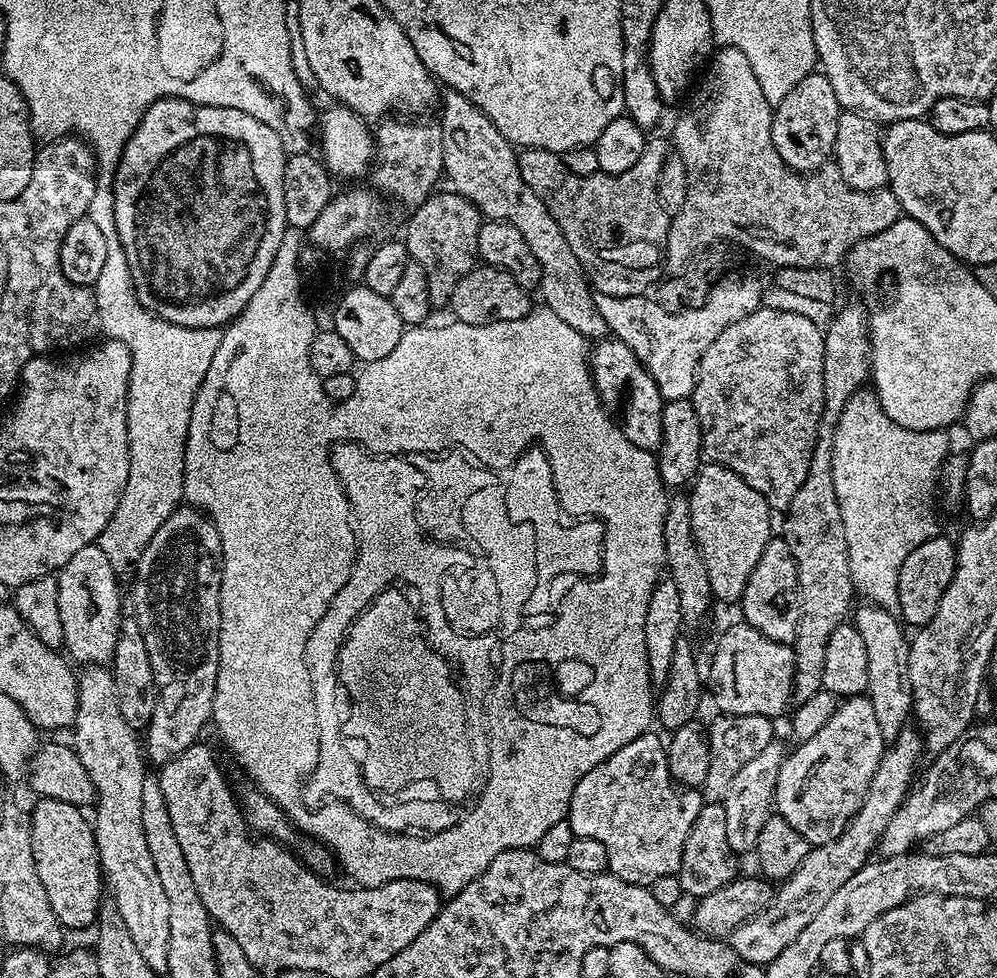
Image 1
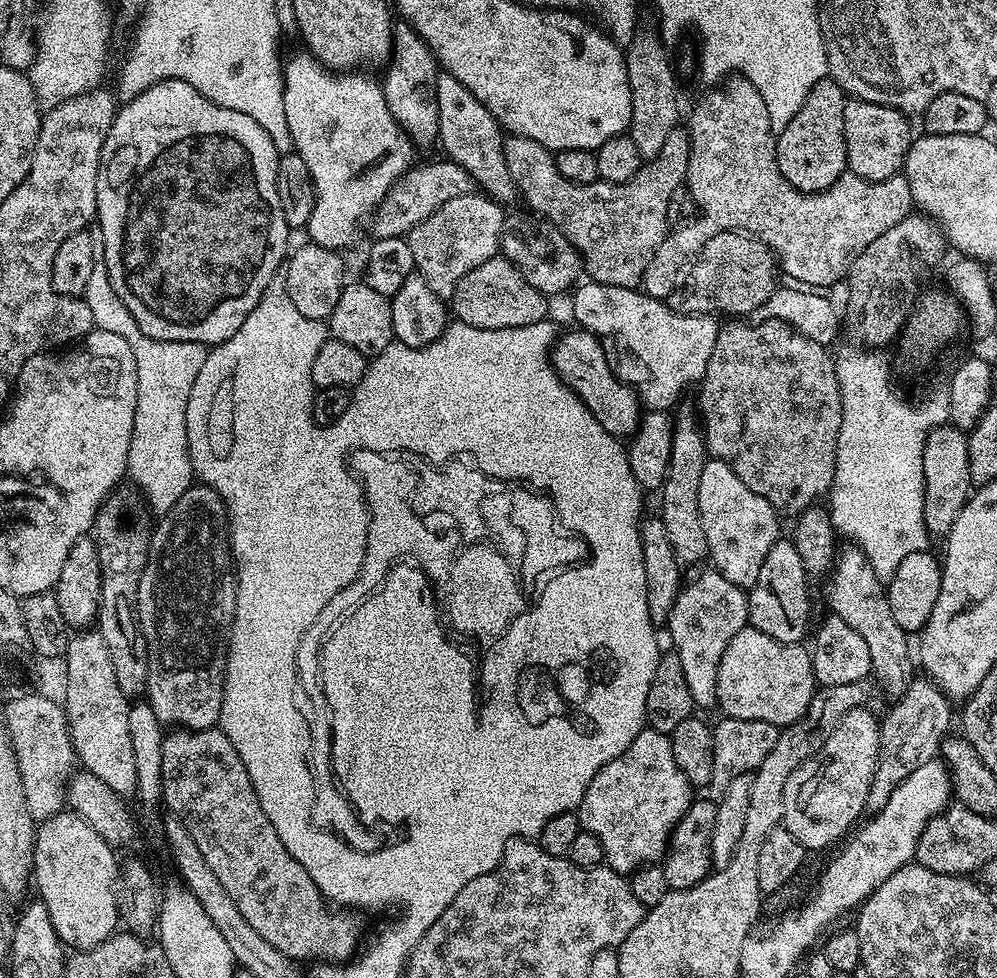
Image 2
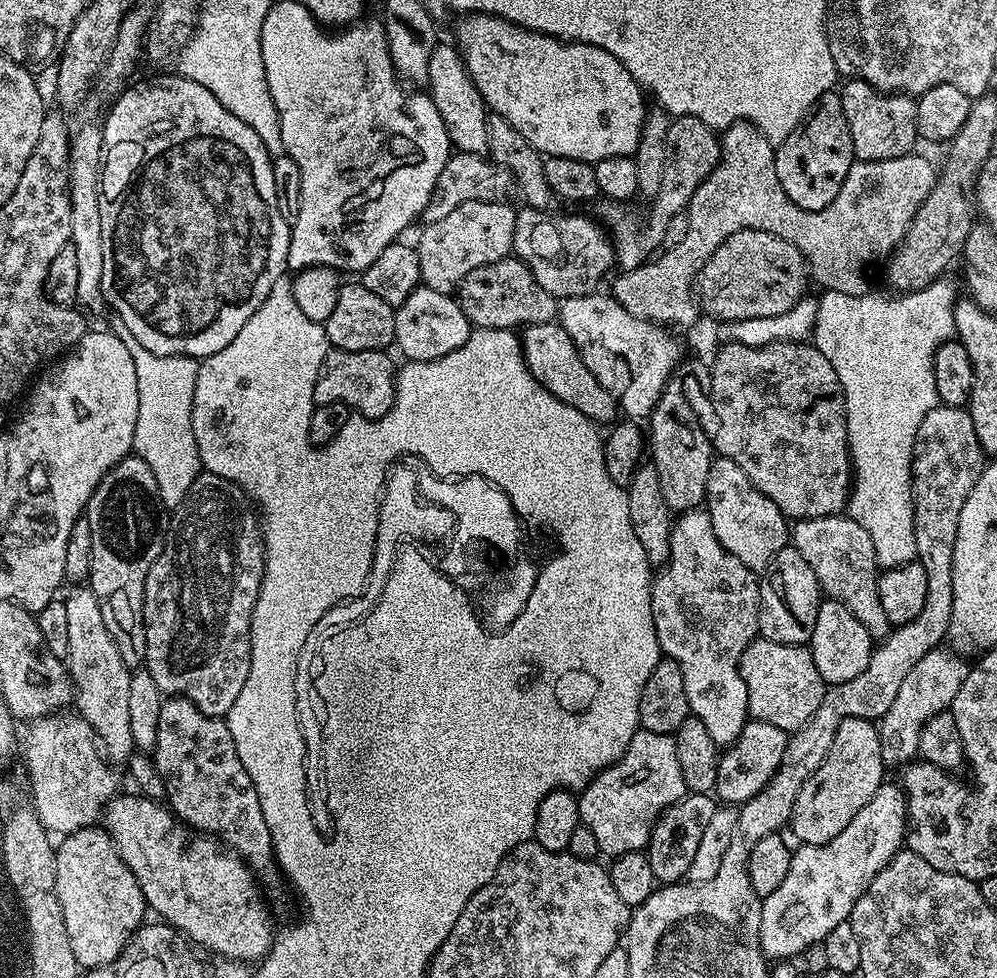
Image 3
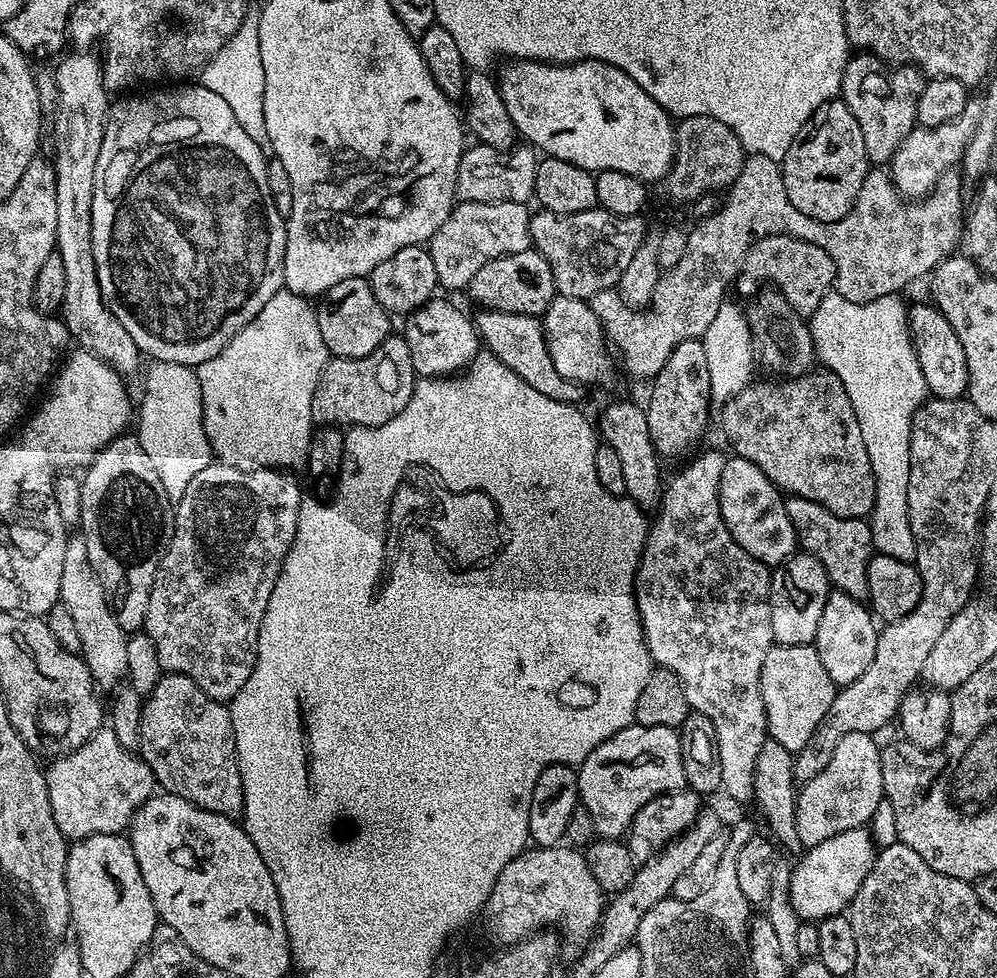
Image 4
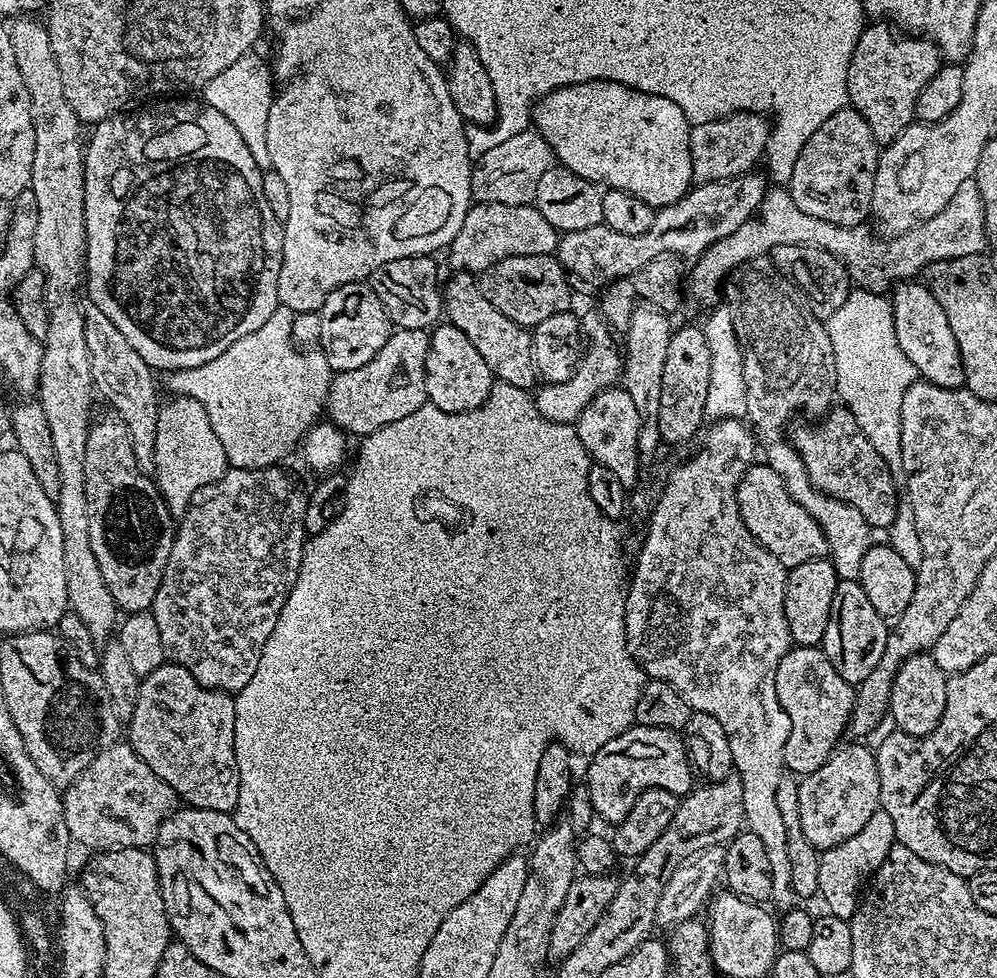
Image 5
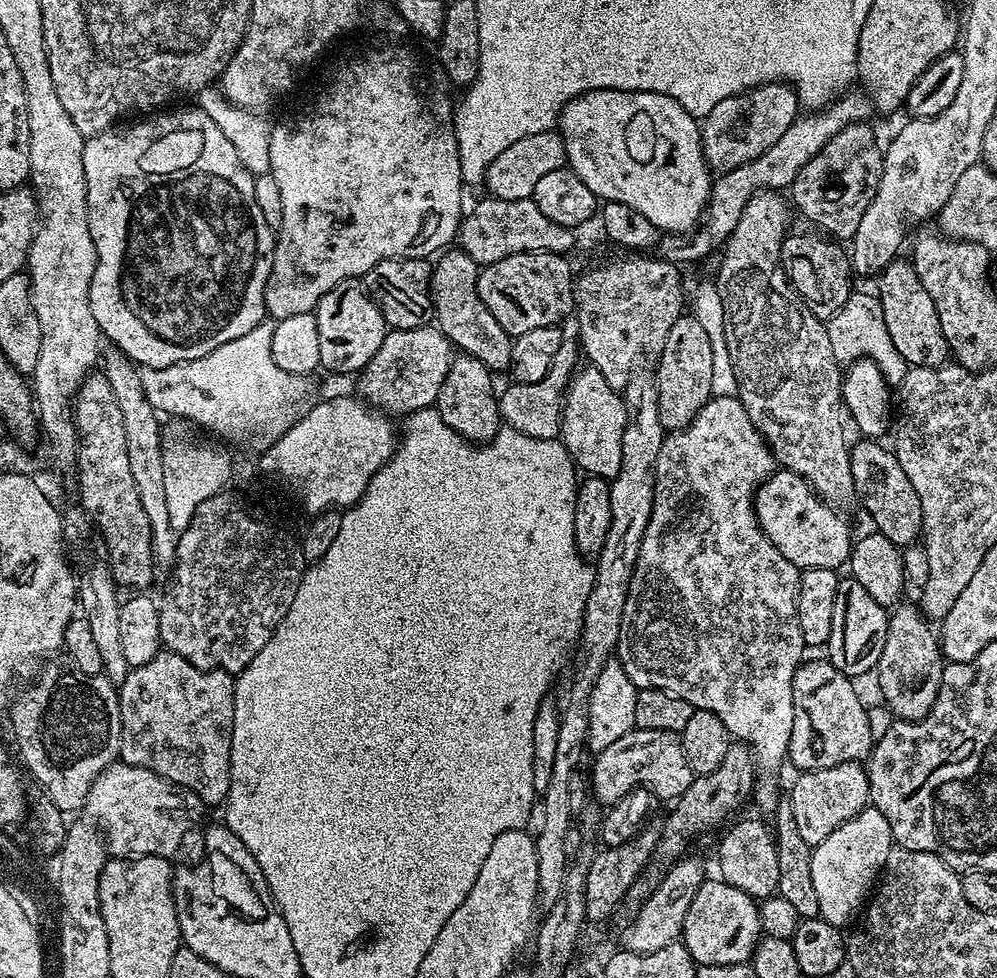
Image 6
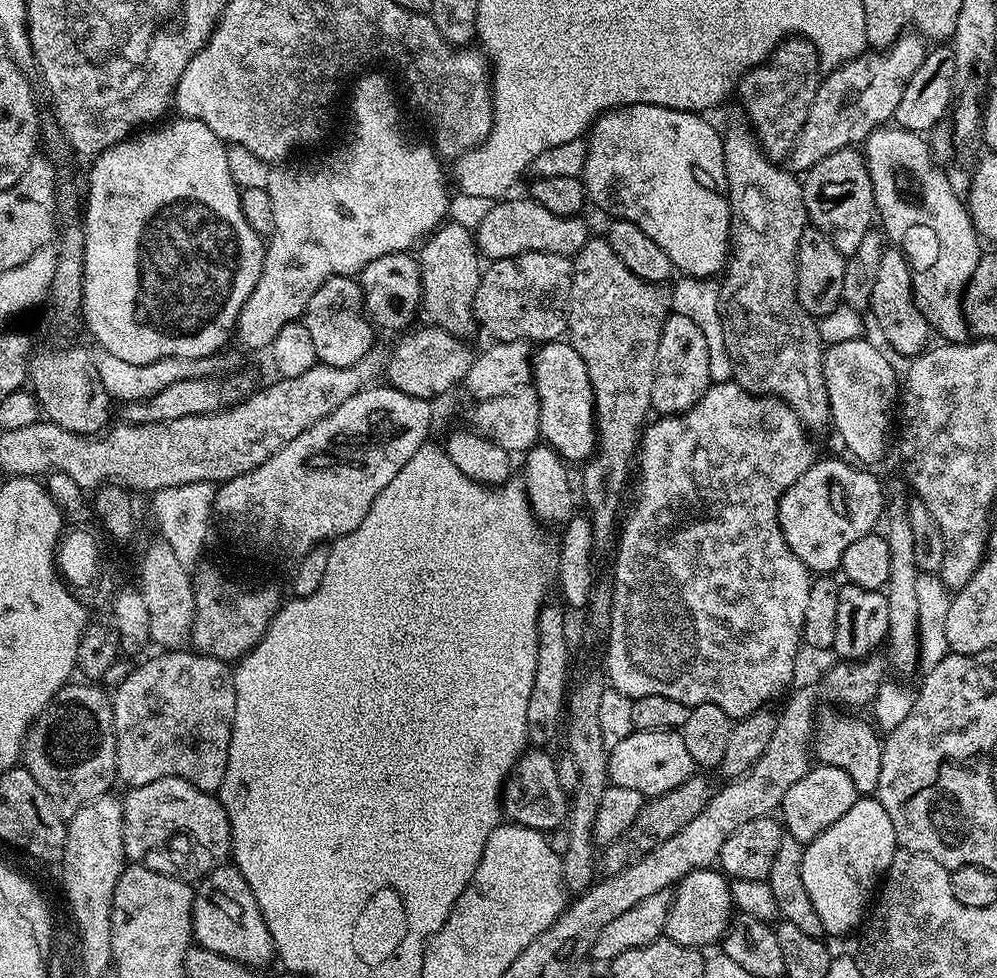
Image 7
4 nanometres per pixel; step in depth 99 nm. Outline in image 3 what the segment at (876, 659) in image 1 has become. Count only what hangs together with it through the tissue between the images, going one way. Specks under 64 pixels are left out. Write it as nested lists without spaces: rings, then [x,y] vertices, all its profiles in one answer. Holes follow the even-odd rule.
[[[847,514],[797,520],[790,528],[790,544],[798,550],[798,554],[802,554],[802,558],[806,558],[806,562],[810,562],[810,570],[814,570],[814,578],[818,578],[821,593],[829,600],[842,602],[842,606],[846,606],[846,610],[850,610],[850,614],[854,614],[854,618],[858,618],[858,622],[866,626],[873,641],[883,640],[892,631],[894,626],[886,618],[886,610],[882,610],[882,598],[878,598],[880,578],[874,541],[866,530],[862,530],[862,526],[858,526],[858,522],[854,522]]]

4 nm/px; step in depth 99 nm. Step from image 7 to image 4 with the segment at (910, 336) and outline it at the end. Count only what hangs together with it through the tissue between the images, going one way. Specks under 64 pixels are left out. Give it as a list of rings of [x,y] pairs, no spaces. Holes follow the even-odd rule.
[[[935,303],[912,304],[908,309],[908,332],[912,335],[912,344],[916,347],[918,366],[926,378],[929,393],[938,400],[959,400],[968,391],[968,367],[966,350],[954,334],[954,326],[946,322]]]

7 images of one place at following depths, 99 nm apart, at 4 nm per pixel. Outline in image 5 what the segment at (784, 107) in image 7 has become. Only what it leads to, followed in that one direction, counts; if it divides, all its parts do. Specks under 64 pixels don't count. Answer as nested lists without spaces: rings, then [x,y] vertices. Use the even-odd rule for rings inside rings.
[[[738,112],[722,120],[691,125],[690,150],[692,151],[693,181],[709,184],[715,180],[729,180],[751,172],[765,159],[770,135],[770,124],[761,113]]]

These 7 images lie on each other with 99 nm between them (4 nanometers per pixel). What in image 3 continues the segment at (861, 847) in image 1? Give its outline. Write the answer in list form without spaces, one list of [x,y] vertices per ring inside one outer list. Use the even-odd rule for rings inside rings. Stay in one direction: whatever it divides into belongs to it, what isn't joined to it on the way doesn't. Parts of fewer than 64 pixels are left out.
[[[943,647],[935,648],[934,651],[918,658],[918,662],[914,662],[910,674],[906,674],[906,678],[902,681],[890,710],[886,710],[886,714],[880,717],[878,727],[885,765],[903,766],[915,761],[920,751],[922,726],[926,726],[926,722],[930,722],[930,718],[934,718],[939,712],[951,709],[954,694],[958,694],[970,664],[969,661],[964,661],[967,659],[963,655],[955,651],[944,651]]]

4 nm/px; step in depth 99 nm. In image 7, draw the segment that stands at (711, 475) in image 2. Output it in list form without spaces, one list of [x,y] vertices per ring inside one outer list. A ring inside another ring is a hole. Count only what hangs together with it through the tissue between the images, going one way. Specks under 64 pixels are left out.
[[[817,459],[780,499],[778,522],[786,546],[790,546],[813,573],[835,573],[846,549],[858,542],[858,538],[873,535],[875,528],[872,527],[876,523],[877,527],[885,515],[886,496],[884,500],[879,478],[872,470],[852,464],[844,460]]]

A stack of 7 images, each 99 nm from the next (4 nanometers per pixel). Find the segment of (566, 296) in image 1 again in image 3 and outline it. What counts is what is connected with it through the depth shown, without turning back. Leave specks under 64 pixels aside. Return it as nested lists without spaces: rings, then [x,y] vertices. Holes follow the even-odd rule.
[[[438,42],[430,54],[430,70],[426,91],[431,96],[434,106],[446,122],[446,130],[452,139],[453,149],[457,152],[484,154],[488,152],[488,118],[489,109],[484,103],[474,78],[470,78],[468,68],[464,65],[464,56],[455,43]]]

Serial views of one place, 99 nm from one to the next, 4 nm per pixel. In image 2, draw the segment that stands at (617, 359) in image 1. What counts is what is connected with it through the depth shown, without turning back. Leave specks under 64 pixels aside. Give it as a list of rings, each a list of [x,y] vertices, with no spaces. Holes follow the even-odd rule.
[[[561,331],[557,335],[550,353],[553,370],[556,371],[562,383],[577,398],[584,401],[590,414],[594,414],[594,418],[598,418],[598,426],[602,426],[602,430],[606,430],[617,438],[631,437],[637,426],[640,425],[642,415],[639,396],[629,384],[622,383],[619,376],[616,375],[601,337],[596,336],[593,332],[575,331]]]

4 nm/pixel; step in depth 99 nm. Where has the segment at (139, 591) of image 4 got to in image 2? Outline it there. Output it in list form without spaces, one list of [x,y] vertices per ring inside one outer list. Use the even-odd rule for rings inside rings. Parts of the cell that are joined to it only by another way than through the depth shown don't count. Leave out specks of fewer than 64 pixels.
[[[117,486],[108,493],[98,510],[94,525],[94,539],[101,562],[98,631],[106,642],[106,650],[110,650],[110,663],[114,666],[118,688],[126,697],[140,698],[145,695],[148,686],[150,662],[148,647],[140,632],[140,621],[136,619],[136,595],[152,545],[154,516],[139,488],[124,487]]]

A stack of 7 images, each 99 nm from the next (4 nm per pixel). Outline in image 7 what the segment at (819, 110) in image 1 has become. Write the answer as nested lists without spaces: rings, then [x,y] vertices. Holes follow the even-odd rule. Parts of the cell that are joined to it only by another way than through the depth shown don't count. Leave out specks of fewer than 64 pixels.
[[[849,146],[822,158],[803,173],[804,205],[811,227],[817,228],[846,258],[858,250],[859,243],[873,227],[876,216],[874,186],[870,182],[864,153],[859,147]]]

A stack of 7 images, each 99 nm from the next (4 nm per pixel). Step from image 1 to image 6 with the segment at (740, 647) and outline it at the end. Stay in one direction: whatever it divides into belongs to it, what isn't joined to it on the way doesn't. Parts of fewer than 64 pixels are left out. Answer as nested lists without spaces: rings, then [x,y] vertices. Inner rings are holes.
[[[805,659],[794,674],[794,730],[790,734],[788,760],[800,772],[822,770],[851,760],[867,761],[872,752],[872,720],[856,693],[851,679],[839,672],[827,659]]]

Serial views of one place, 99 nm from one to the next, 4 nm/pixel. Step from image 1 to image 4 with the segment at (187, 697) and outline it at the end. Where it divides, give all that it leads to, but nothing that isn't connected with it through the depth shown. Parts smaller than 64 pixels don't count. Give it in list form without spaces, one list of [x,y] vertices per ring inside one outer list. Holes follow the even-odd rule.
[[[213,462],[193,478],[186,486],[186,494],[174,504],[176,529],[150,590],[143,631],[154,642],[165,673],[177,672],[190,678],[210,698],[221,702],[235,698],[256,665],[262,618],[296,537],[302,493],[292,476],[295,475],[275,468],[247,472]]]

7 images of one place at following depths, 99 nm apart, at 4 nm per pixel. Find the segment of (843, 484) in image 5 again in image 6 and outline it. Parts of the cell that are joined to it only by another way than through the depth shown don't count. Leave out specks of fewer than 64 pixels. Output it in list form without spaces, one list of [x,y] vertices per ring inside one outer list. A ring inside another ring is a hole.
[[[860,438],[850,448],[850,466],[859,503],[864,503],[868,516],[873,520],[875,531],[882,533],[890,542],[904,546],[909,541],[921,539],[924,531],[922,522],[922,502],[906,478],[906,470],[898,462],[891,447],[883,448],[880,442],[872,438]]]

